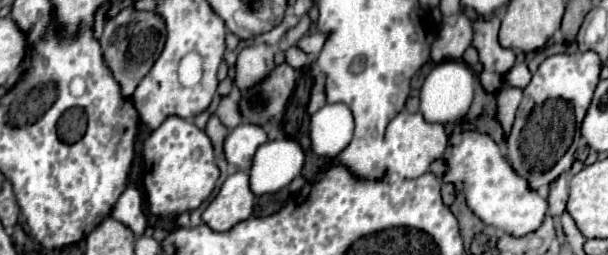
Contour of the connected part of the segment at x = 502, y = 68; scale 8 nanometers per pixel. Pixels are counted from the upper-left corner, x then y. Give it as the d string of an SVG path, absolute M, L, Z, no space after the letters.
M478 18L474 20L474 42L472 46L480 52L480 62L484 70L480 74L480 82L486 92L502 90L502 74L514 66L514 52L510 48L502 48L498 42L498 28L500 20L492 18Z

